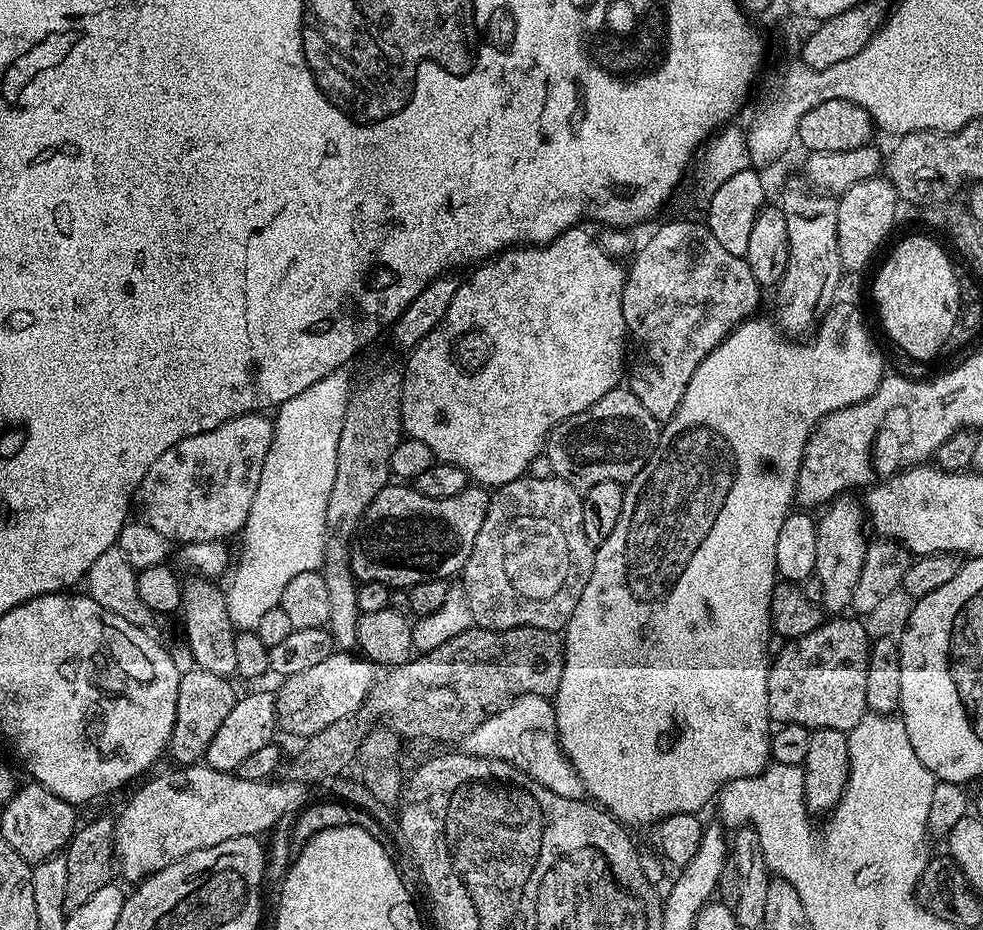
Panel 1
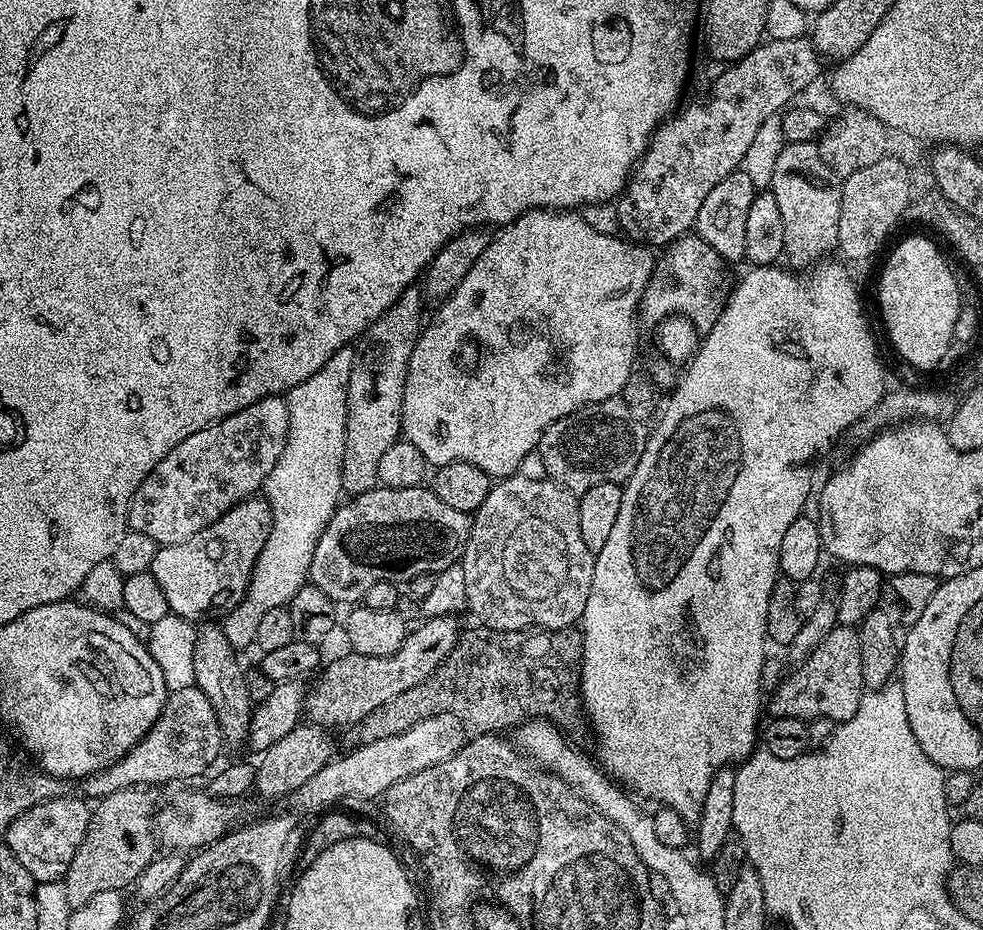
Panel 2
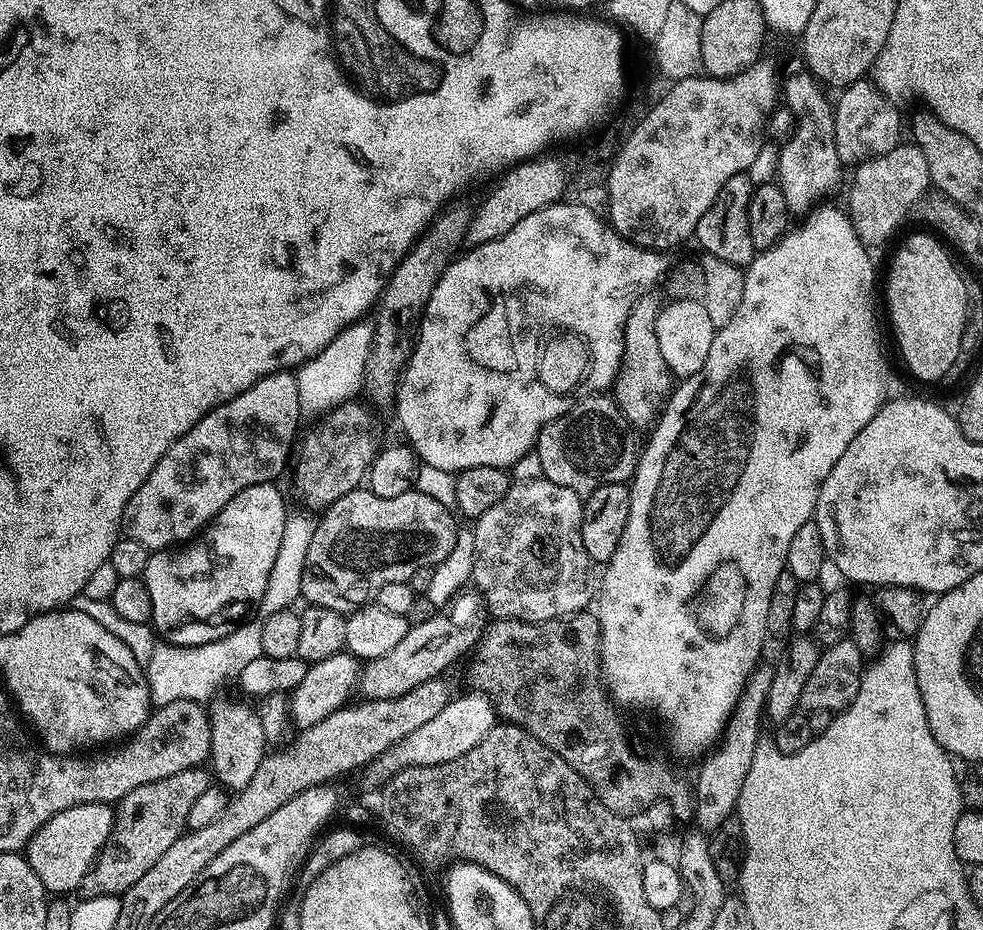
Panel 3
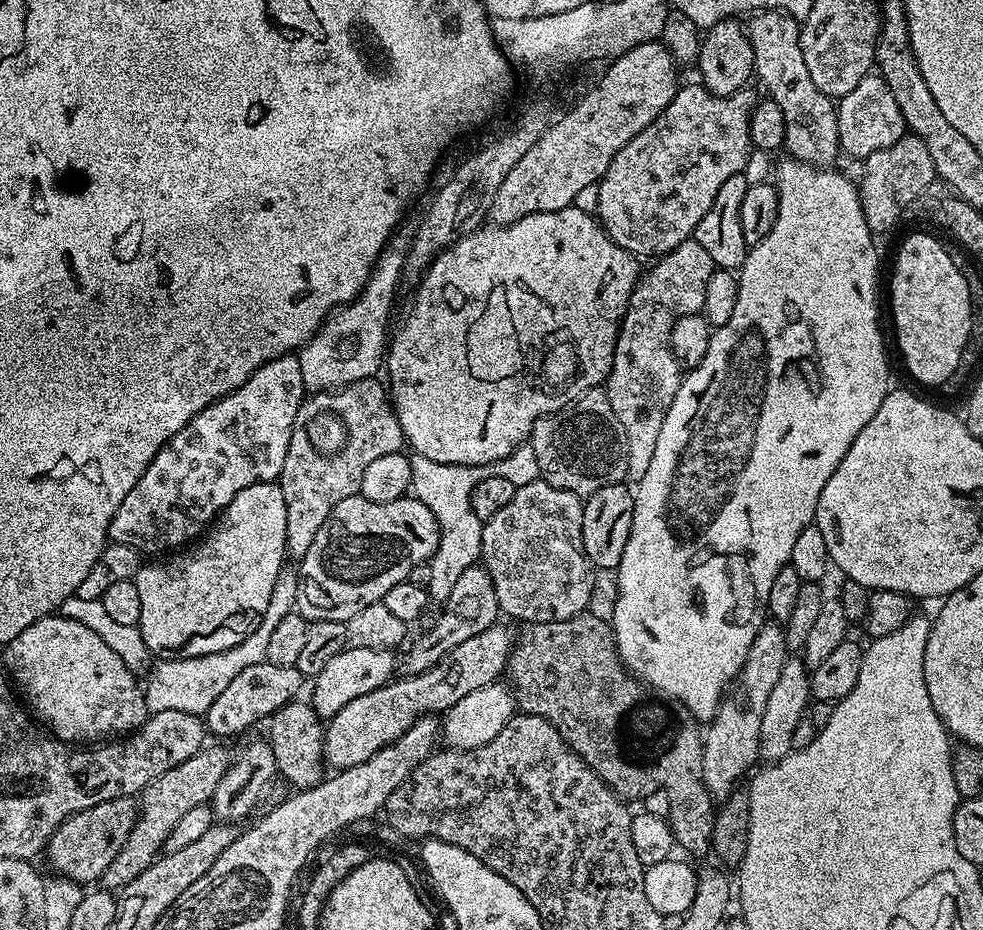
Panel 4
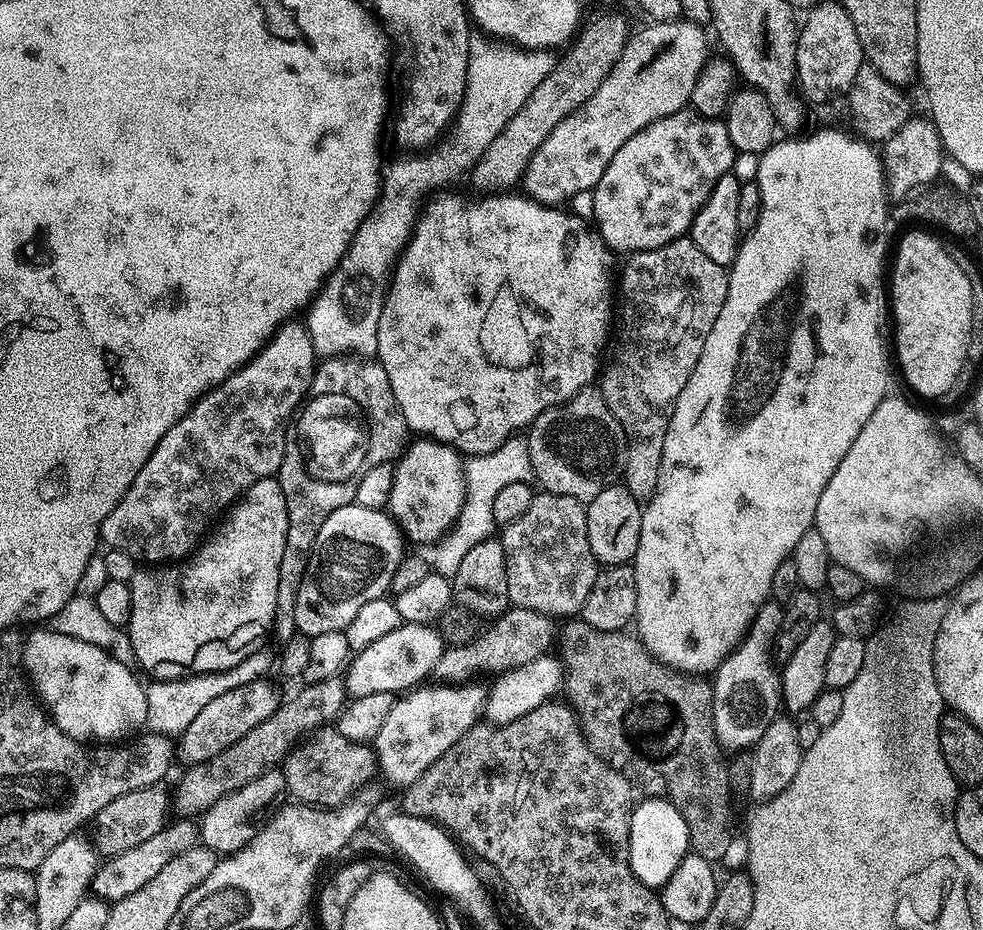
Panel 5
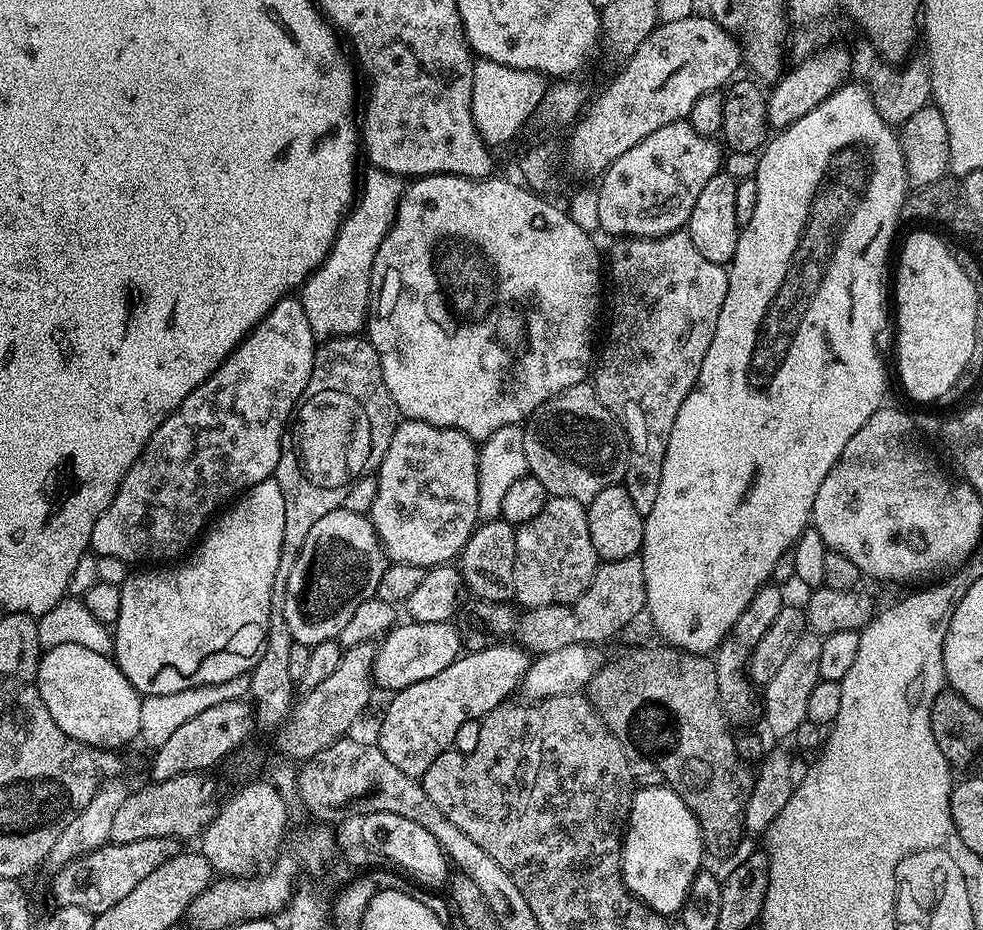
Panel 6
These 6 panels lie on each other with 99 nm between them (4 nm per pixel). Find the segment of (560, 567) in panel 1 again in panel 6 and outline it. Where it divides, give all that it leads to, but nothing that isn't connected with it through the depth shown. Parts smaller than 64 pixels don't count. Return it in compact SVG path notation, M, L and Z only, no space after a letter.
M551 497L536 518L516 528L514 600L517 605L524 604L525 609L573 604L590 586L597 567L594 542L590 542L588 509L574 498Z

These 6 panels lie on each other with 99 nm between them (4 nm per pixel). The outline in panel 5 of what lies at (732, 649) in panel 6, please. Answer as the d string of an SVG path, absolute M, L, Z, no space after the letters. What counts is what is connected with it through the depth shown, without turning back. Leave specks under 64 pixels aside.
M769 602L763 604L758 610L758 614L754 614L752 625L748 627L748 632L744 635L744 639L717 666L714 675L711 677L714 734L719 747L724 750L729 748L729 753L743 752L755 746L758 738L762 738L762 734L766 734L766 726L781 711L781 669L774 659L774 645L778 630L782 626L783 613L783 603Z

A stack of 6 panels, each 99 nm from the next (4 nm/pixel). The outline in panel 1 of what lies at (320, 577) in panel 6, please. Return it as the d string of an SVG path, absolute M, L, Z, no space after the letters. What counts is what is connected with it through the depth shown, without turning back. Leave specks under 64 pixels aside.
M400 482L389 483L380 491L378 498L370 502L360 519L352 542L352 575L360 582L373 580L388 585L392 590L408 590L423 580L437 578L447 581L455 572L456 575L463 573L470 550L474 550L474 538L478 538L478 530L482 530L489 499L489 493L480 486L469 486L462 490L462 494L454 494L450 498L426 498L415 487Z

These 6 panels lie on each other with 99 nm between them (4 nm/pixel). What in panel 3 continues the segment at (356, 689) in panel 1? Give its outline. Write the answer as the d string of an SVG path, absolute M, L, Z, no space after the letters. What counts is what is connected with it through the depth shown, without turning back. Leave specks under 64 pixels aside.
M465 590L449 602L437 616L424 620L421 624L413 623L408 629L406 638L382 654L382 658L374 658L363 665L358 677L358 688L366 700L393 700L418 686L422 682L430 682L445 675L444 671L455 660L471 653L479 644L485 628L490 623L490 613L483 596L475 590Z

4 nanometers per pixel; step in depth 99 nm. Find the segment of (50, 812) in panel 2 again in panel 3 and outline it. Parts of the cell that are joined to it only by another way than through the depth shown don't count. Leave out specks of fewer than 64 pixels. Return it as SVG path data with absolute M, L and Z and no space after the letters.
M79 804L54 814L28 839L26 859L45 893L76 892L100 847L112 831L114 812L107 804Z

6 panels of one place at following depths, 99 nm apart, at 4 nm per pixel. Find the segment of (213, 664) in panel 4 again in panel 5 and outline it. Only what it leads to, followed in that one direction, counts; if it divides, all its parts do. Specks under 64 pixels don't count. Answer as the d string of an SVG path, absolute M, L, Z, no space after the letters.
M261 650L249 651L248 656L238 666L227 668L221 672L201 672L188 674L179 679L157 680L149 683L146 688L147 727L153 732L161 732L174 738L194 722L194 718L213 698L226 694L226 690L234 690L251 680L259 680L265 675L268 667L273 667L274 656Z

